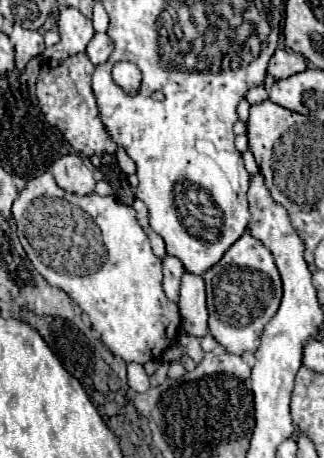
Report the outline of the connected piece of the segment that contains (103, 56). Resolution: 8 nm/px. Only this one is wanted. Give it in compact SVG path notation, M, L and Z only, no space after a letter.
M95 34L91 38L91 42L87 44L87 56L93 64L103 64L107 62L107 58L111 56L111 50L113 50L113 42L107 34Z

